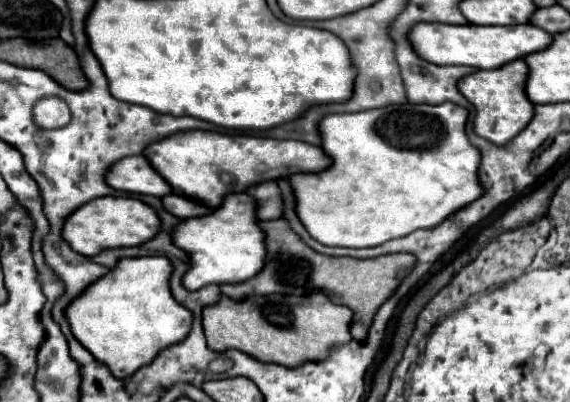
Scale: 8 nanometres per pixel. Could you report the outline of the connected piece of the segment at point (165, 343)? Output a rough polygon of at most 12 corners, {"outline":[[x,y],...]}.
{"outline":[[167,257],[121,259],[65,315],[117,379],[181,343]]}

